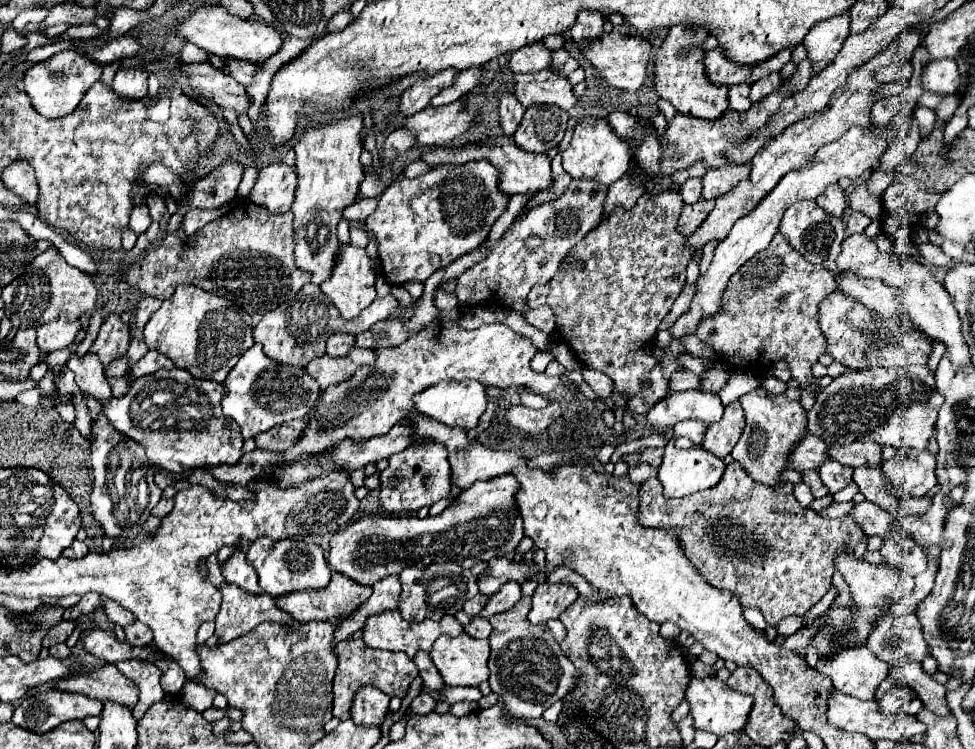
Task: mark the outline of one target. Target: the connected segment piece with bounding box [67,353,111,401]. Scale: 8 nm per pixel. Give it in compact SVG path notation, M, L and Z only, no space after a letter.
M73 353L67 367L75 373L75 383L81 391L91 391L91 395L103 401L111 399L111 387L105 379L103 365L99 363L99 359L95 359L95 355L87 353L83 359L79 359Z

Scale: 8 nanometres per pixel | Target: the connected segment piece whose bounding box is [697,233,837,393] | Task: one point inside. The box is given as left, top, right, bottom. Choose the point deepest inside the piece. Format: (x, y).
(772, 305)

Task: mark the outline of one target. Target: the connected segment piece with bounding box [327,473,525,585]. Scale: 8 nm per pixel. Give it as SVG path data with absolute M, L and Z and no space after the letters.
M513 473L475 481L443 513L427 517L405 515L365 515L331 537L329 567L343 573L359 585L399 575L405 567L423 567L427 563L453 561L463 569L493 557L507 557L519 545L523 535L523 517L517 507L519 481Z

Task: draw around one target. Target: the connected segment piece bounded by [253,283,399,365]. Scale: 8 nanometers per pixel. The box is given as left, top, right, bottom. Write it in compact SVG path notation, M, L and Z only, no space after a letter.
M307 283L291 301L263 315L259 325L253 329L253 337L263 345L263 351L267 357L279 363L307 365L311 359L325 355L325 341L329 335L339 331L353 331L355 335L359 331L367 331L367 327L371 327L373 323L387 319L391 313L395 313L397 307L399 307L399 301L389 293L387 297L377 297L355 321L347 323L345 319L339 319L339 311L335 311L335 307L331 305L331 299L327 299L327 295L319 289L319 285Z

